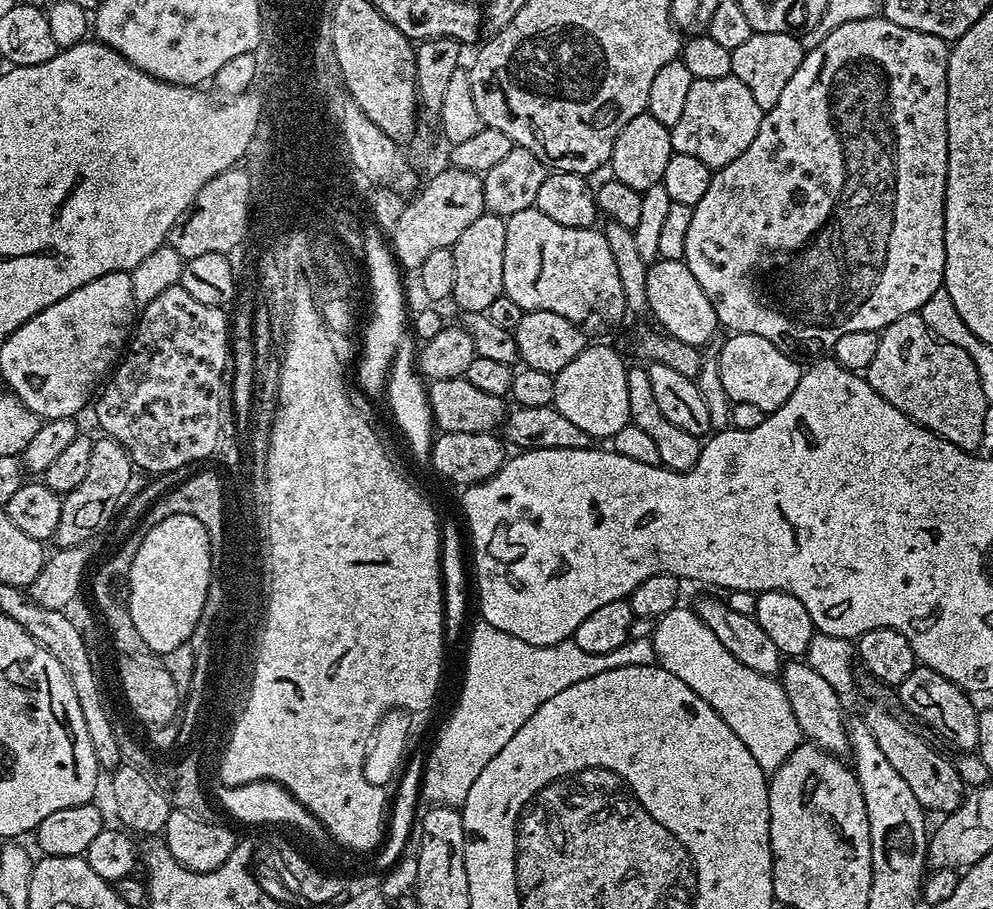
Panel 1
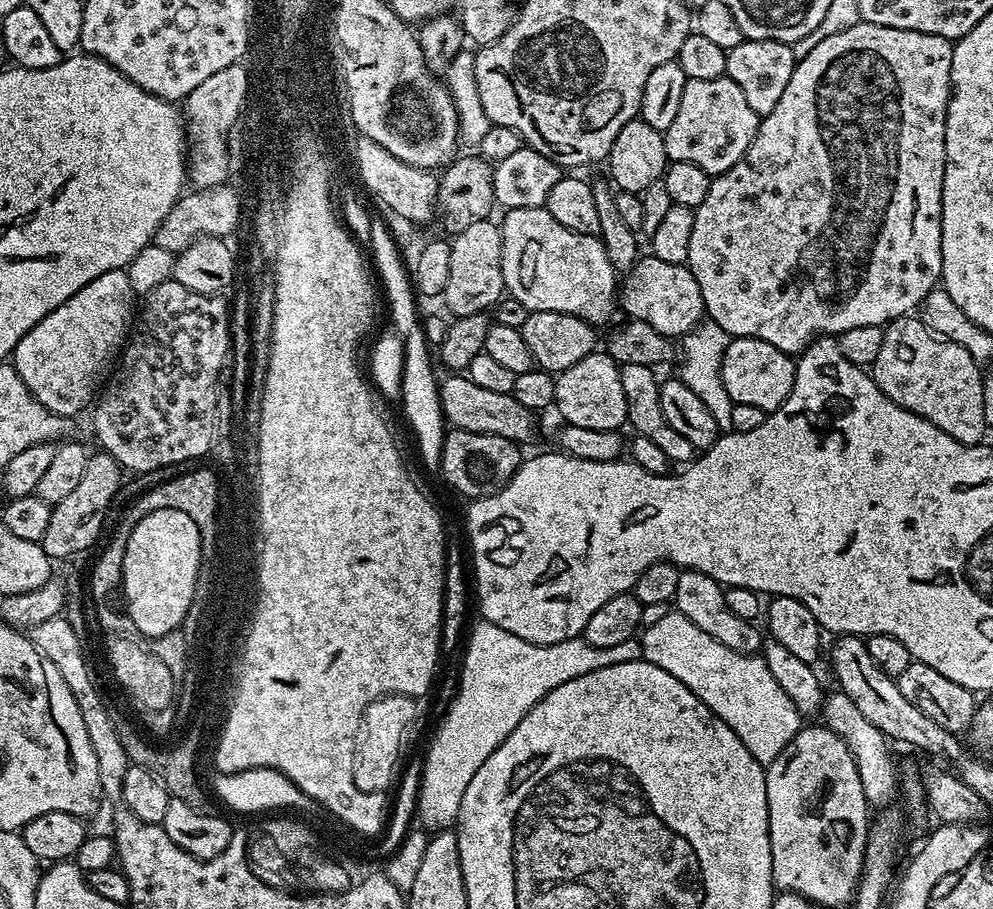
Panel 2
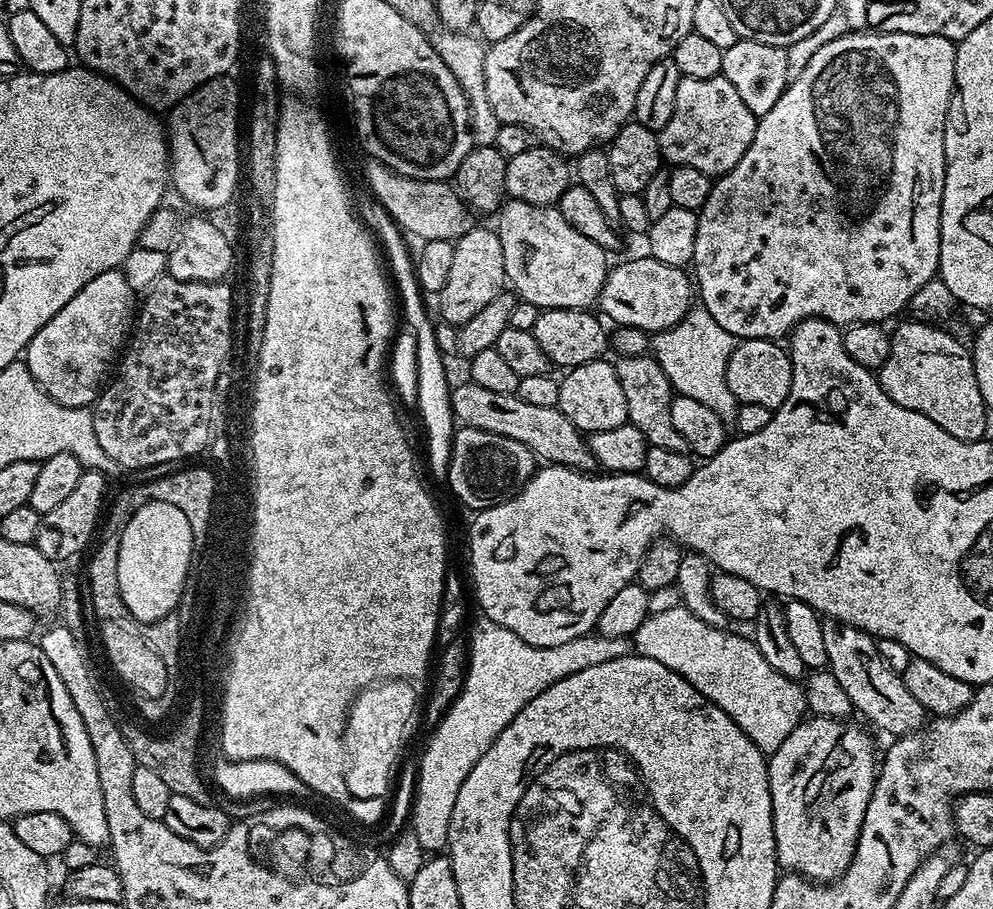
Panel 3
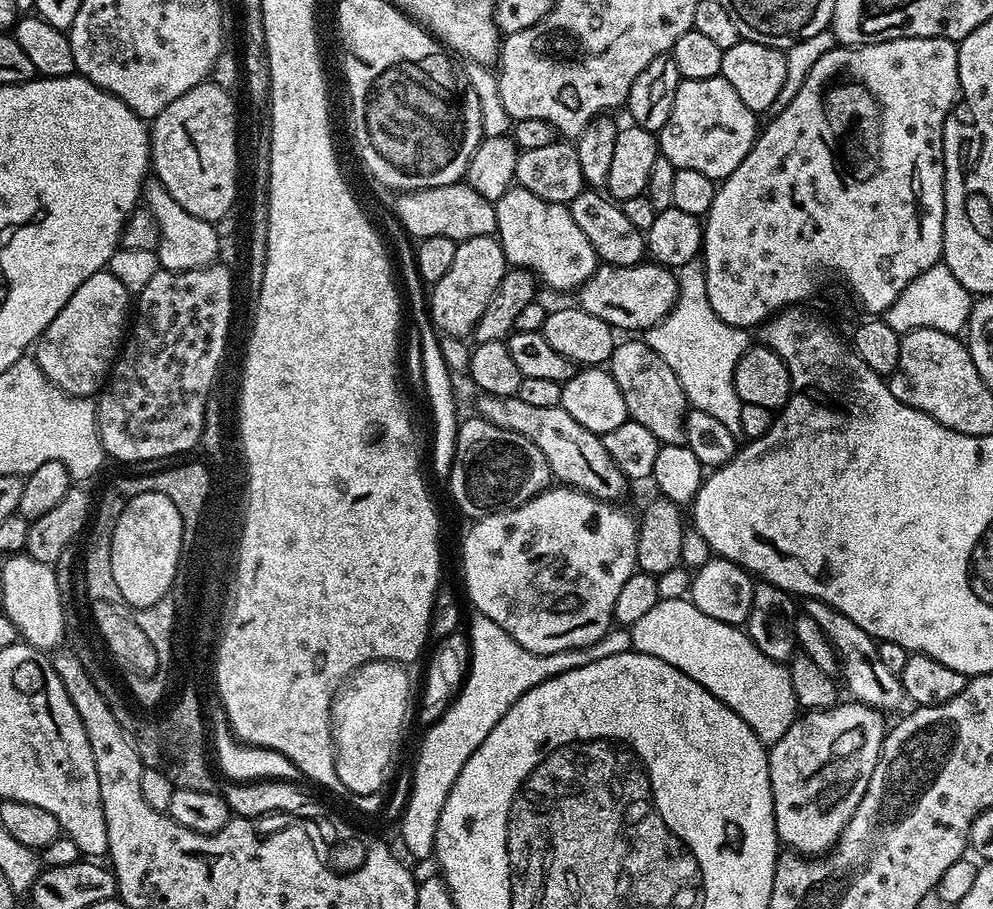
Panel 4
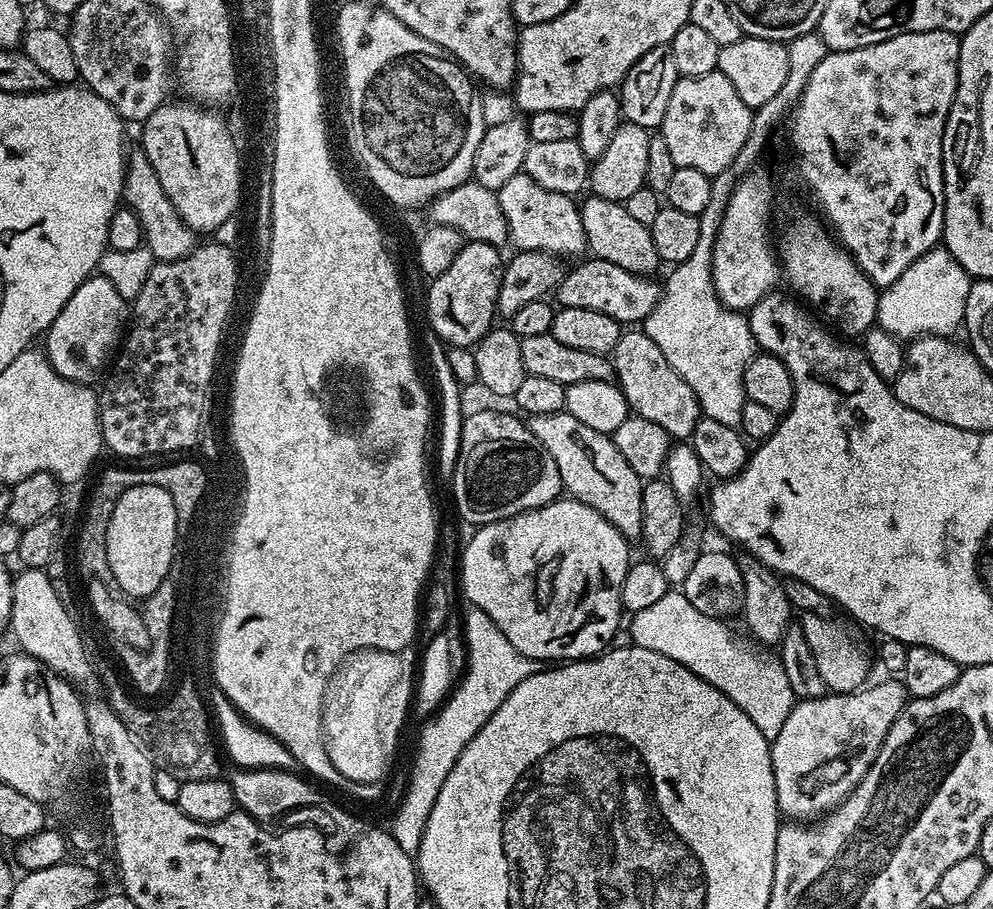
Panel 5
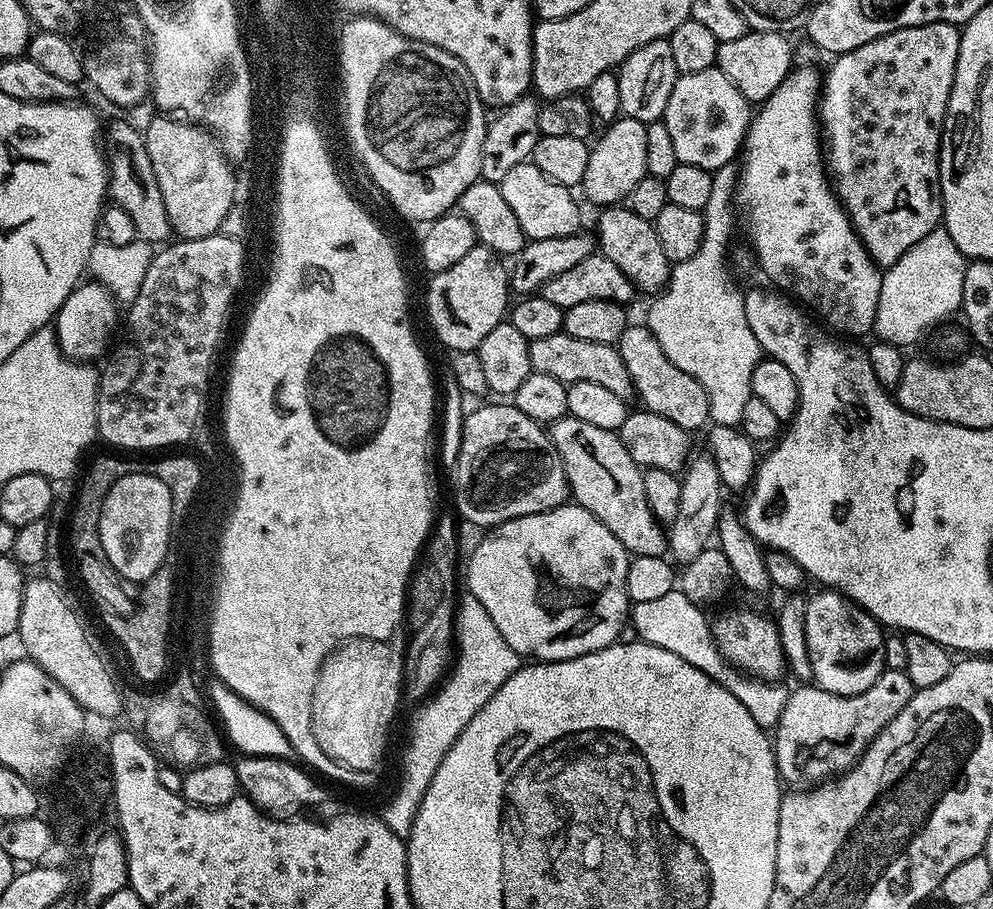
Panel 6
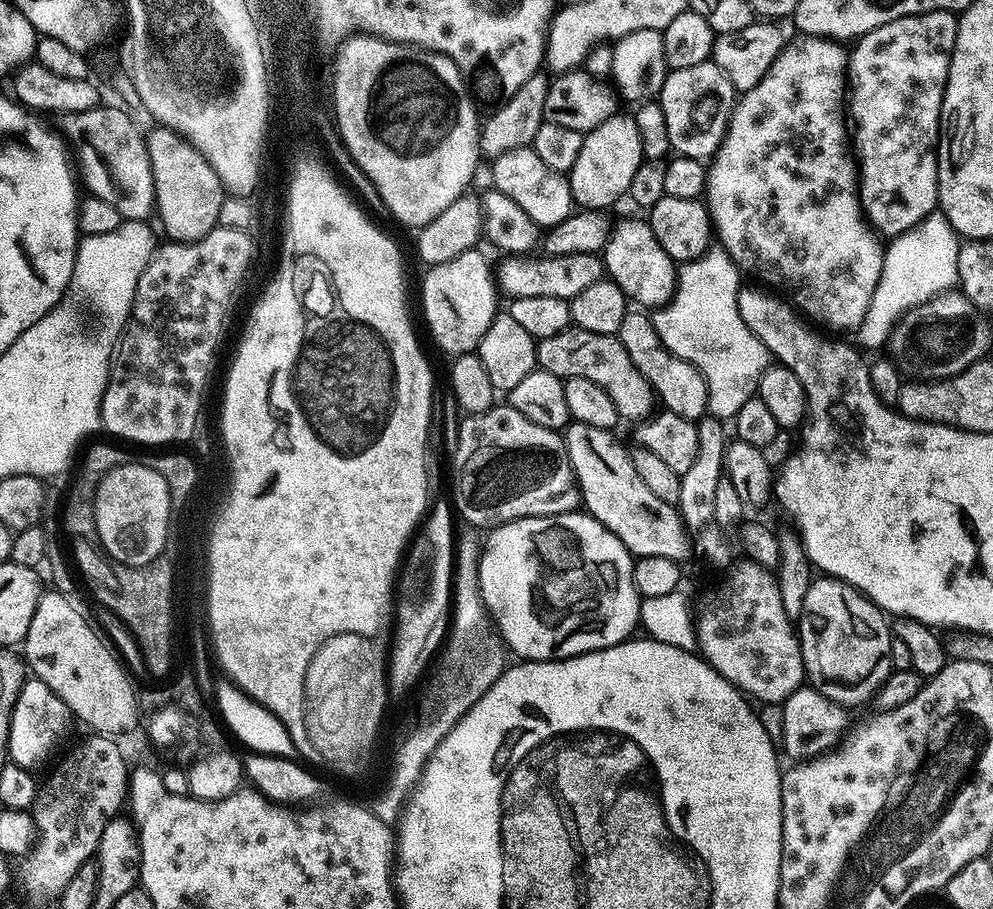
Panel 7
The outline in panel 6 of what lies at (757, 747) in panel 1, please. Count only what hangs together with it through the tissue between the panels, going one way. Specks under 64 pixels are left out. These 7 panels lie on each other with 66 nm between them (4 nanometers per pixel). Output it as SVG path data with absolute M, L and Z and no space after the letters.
M673 590L670 594L662 594L662 598L632 604L630 610L630 623L639 639L646 644L662 646L662 650L670 650L670 654L678 654L678 658L686 658L686 662L698 666L702 674L726 686L726 690L730 690L730 694L738 698L740 706L750 712L750 718L754 718L754 722L758 722L760 728L775 729L788 701L789 689L783 688L783 683L762 680L759 676L750 676L747 672L735 668L718 650L712 637L709 617L704 617L705 609L701 605L689 600L683 592Z

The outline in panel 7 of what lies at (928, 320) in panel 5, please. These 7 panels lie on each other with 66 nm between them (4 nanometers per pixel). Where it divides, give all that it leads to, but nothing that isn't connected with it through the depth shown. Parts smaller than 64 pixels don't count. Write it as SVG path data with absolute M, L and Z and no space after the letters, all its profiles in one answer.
M931 212L922 222L911 228L909 232L895 237L892 245L887 245L884 253L882 274L878 278L878 286L874 290L874 298L870 302L870 310L858 329L861 349L880 348L889 343L896 323L907 317L909 313L927 304L933 297L941 295L953 287L958 280L958 254L961 237L950 226L943 212Z

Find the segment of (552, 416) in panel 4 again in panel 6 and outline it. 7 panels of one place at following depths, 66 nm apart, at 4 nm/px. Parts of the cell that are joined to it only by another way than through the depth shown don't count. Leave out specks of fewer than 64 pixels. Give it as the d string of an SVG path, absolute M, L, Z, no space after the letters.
M570 415L553 422L550 435L566 470L571 499L603 522L632 556L664 556L666 532L648 504L644 472L630 458L619 435Z

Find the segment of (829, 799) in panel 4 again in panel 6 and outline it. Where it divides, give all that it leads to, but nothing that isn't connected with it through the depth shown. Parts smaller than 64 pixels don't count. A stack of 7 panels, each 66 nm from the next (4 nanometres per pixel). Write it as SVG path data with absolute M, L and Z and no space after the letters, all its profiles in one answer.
M888 668L881 672L874 686L853 696L830 694L815 686L796 687L800 688L793 687L789 691L788 701L774 729L776 769L780 771L781 781L796 790L807 790L847 772L864 755L868 743L877 733L906 707L914 691L910 678L899 668Z

